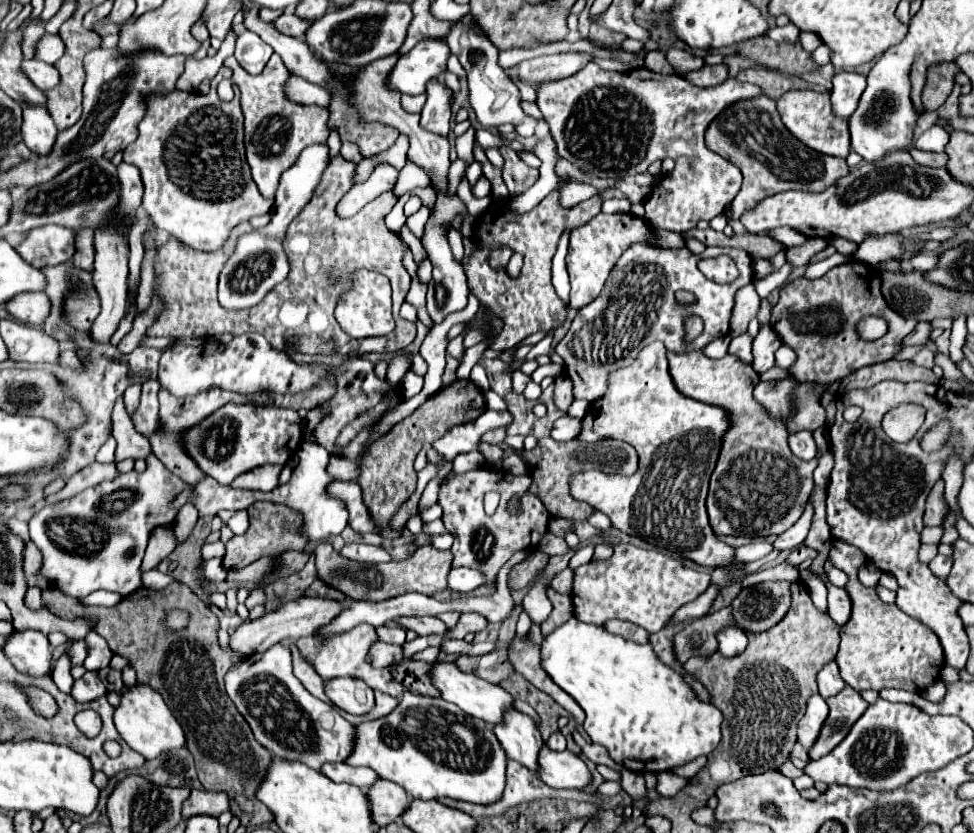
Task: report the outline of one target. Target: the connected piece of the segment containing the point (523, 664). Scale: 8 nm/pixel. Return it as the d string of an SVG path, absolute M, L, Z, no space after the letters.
M528 633L522 637L512 637L510 647L508 647L508 659L512 663L512 667L522 673L534 687L538 687L540 691L548 693L556 703L560 703L568 713L574 715L576 723L584 723L584 715L582 709L578 707L578 703L574 699L570 699L570 695L566 695L540 667L540 645L528 641L526 637L530 637Z

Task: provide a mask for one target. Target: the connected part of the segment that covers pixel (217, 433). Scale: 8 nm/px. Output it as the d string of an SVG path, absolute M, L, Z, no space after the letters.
M226 403L198 425L182 433L184 451L196 465L222 485L230 485L240 473L266 463L286 463L302 443L302 417L294 409L258 405L258 403Z

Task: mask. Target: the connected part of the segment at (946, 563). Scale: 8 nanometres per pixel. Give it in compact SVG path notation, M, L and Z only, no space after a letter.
M936 555L932 561L930 561L930 569L934 575L938 575L940 579L946 579L950 569L952 569L952 559L946 557L946 555Z

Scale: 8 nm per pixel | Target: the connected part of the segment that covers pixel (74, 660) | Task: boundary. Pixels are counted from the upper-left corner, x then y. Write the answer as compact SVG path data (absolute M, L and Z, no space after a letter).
M78 640L66 651L70 654L72 666L82 665L87 655L86 642Z

